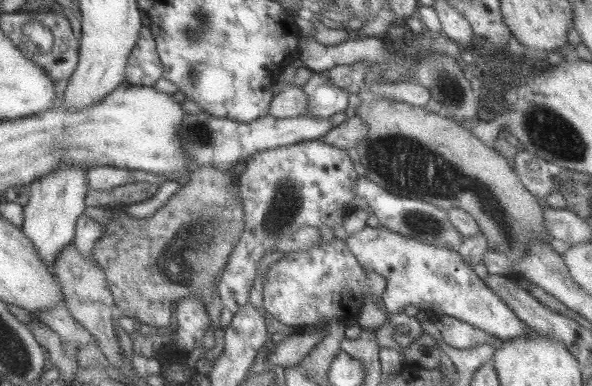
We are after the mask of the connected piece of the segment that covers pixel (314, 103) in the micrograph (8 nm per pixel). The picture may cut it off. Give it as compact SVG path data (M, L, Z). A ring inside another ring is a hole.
M313 73L301 87L307 96L305 114L313 118L328 118L347 109L347 92L331 84L322 73Z

